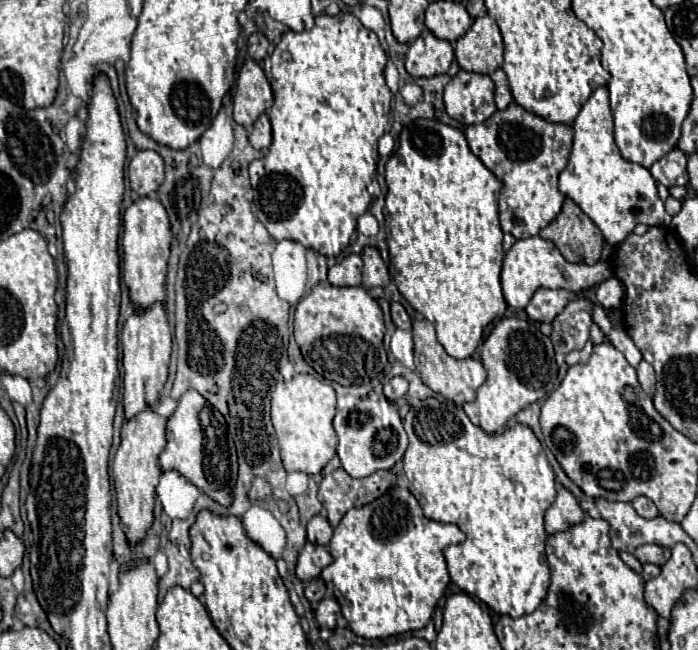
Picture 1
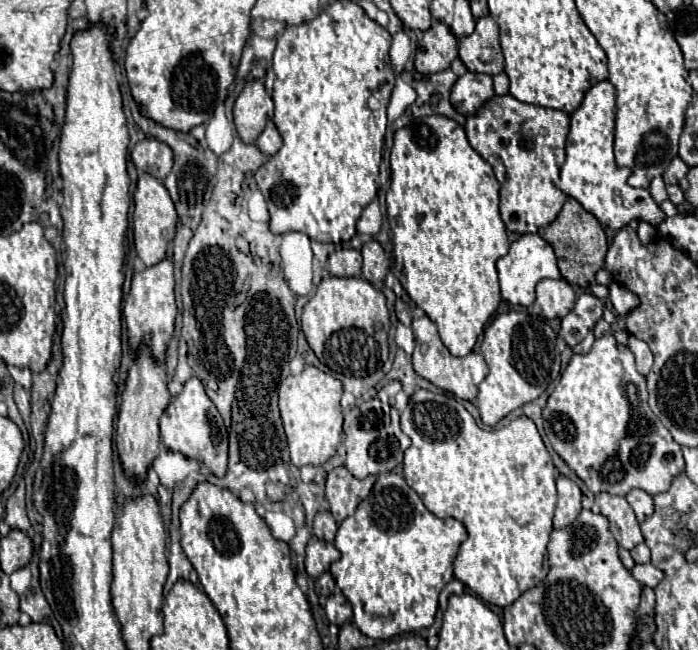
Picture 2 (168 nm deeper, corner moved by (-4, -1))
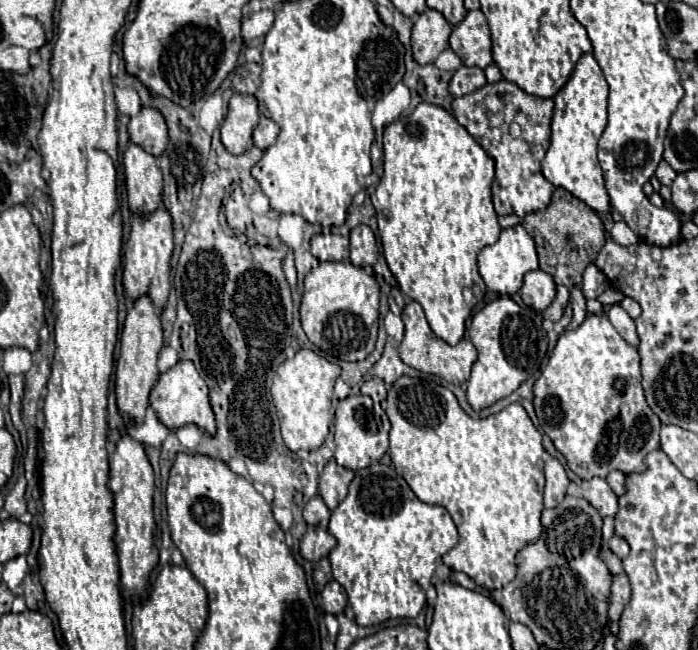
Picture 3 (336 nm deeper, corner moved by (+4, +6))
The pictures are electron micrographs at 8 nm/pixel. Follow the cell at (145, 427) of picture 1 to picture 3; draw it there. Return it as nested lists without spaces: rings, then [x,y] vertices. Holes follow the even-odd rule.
[[[145,294],[137,298],[127,312],[123,332],[121,332],[121,352],[117,360],[117,370],[115,370],[115,394],[117,394],[117,406],[119,412],[125,412],[129,418],[133,418],[137,424],[145,418],[145,408],[149,404],[149,392],[153,384],[157,382],[159,370],[157,370],[157,356],[163,346],[163,330],[159,316],[155,312],[155,306],[151,298]]]

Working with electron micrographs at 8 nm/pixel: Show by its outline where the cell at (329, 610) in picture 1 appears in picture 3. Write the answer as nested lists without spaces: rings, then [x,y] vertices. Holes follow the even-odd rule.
[[[331,580],[325,590],[321,592],[321,606],[325,612],[331,612],[331,614],[341,614],[347,606],[347,594],[345,590],[341,588],[339,582]]]

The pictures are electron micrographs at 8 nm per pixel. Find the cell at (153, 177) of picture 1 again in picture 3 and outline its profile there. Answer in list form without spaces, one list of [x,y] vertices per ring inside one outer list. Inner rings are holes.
[[[141,108],[141,112],[129,122],[129,136],[131,142],[141,144],[153,156],[159,156],[169,142],[163,114],[155,108]]]

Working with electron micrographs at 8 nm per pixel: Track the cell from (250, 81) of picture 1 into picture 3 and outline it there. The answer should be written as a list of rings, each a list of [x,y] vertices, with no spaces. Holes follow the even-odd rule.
[[[237,96],[229,100],[227,120],[221,126],[221,142],[227,152],[243,154],[251,146],[253,128],[259,124],[257,100],[253,96]]]

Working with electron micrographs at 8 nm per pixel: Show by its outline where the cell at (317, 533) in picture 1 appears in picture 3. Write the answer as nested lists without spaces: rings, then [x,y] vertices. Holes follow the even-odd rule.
[[[313,496],[313,498],[305,504],[305,508],[303,508],[303,518],[305,518],[305,522],[307,522],[309,526],[327,528],[329,516],[331,516],[331,512],[329,512],[329,508],[327,508],[327,504],[323,502],[321,496]]]

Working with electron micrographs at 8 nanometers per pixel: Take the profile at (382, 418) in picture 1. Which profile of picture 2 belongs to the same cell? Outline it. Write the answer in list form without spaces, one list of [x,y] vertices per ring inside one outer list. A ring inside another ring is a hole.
[[[373,397],[353,407],[345,415],[343,433],[345,433],[345,449],[347,449],[345,467],[357,479],[393,471],[403,461],[405,449],[411,445],[411,439],[399,427],[399,413],[393,407],[385,409],[379,397]]]

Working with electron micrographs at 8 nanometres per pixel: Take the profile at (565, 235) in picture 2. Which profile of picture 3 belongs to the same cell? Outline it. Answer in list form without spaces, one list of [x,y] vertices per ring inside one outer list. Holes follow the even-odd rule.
[[[557,188],[553,192],[553,200],[545,210],[527,214],[521,220],[521,224],[535,240],[539,254],[539,268],[551,274],[555,284],[563,284],[567,288],[581,284],[585,268],[595,262],[599,250],[607,240],[603,222],[597,216],[597,212],[563,188]]]

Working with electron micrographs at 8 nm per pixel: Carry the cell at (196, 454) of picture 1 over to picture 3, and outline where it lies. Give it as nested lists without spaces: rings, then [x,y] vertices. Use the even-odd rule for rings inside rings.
[[[179,360],[173,368],[159,376],[157,384],[151,388],[151,406],[155,408],[159,420],[167,428],[179,428],[185,424],[197,424],[205,432],[215,432],[215,416],[209,404],[209,388],[203,378],[197,374],[191,360]]]

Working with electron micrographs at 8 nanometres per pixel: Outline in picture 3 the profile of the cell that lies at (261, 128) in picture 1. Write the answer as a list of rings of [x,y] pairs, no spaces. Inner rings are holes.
[[[261,116],[259,126],[253,130],[253,144],[261,150],[267,150],[277,140],[277,136],[279,136],[279,126],[273,120]]]

